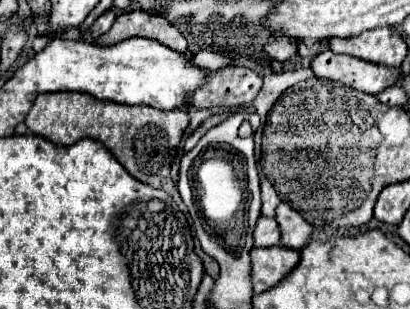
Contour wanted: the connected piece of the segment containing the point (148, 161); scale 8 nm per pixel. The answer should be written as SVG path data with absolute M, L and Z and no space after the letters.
M82 92L38 94L34 106L26 116L26 126L32 134L44 136L58 146L70 146L84 136L100 140L136 180L170 194L182 212L186 212L186 206L180 198L176 184L170 178L170 166L188 122L190 118L188 112L184 110L156 110L150 106L128 106L98 100Z

